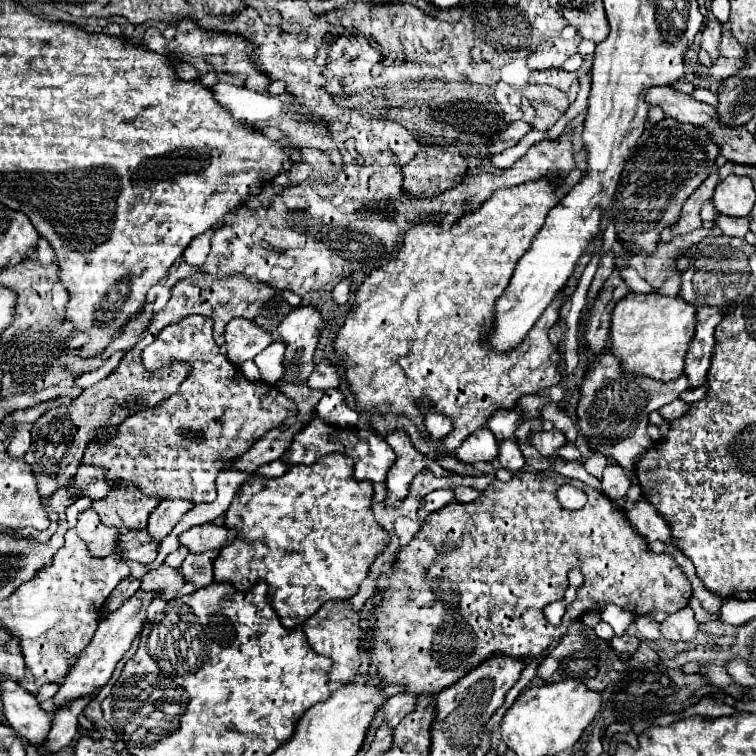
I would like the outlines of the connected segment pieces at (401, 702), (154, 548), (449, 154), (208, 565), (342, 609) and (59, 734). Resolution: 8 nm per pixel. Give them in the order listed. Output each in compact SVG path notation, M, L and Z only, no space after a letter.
M400 692L400 694L392 696L392 698L388 698L388 702L386 702L386 704L382 706L382 710L380 710L380 714L386 718L384 722L386 722L388 726L392 726L392 728L398 726L398 722L400 722L406 714L414 712L416 700L418 700L418 696L412 694L412 692Z
M130 530L120 536L118 548L122 548L122 554L128 562L134 560L140 564L148 564L156 558L160 542L154 540L148 530Z
M446 146L420 148L402 168L402 190L410 198L432 198L448 188L456 188L468 166L460 152Z
M202 552L202 554L188 554L182 562L182 572L186 576L186 582L196 584L196 588L204 588L214 582L214 558L218 558L218 552Z
M348 600L326 602L312 618L308 618L302 624L302 630L304 630L312 650L316 654L332 658L332 666L328 670L328 680L330 682L344 684L358 672L358 668L360 668L360 636L362 636L362 628L360 628L358 612L354 612L350 608Z
M94 694L90 698L76 698L68 704L64 704L60 710L56 710L56 714L52 718L52 730L48 734L48 742L40 748L42 754L60 752L74 740L76 730L78 730L78 716L92 698L94 698Z

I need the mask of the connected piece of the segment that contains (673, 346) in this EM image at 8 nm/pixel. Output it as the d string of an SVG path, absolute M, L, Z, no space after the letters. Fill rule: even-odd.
M660 292L628 294L612 312L610 342L626 372L666 382L682 374L682 362L688 352L688 344L694 338L694 326L696 308L680 296L664 296Z

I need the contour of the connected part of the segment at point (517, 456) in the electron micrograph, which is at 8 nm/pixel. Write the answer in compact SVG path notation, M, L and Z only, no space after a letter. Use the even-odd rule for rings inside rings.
M512 440L500 442L498 462L500 462L502 468L506 468L506 470L510 470L510 472L518 472L518 470L522 470L524 464L526 464L526 460L524 460L524 456L522 456L518 444L512 442Z

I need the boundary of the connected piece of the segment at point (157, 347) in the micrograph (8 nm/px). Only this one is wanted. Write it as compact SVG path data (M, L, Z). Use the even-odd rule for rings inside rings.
M192 316L192 318L184 318L184 322L178 322L176 326L166 326L160 332L158 340L152 342L144 350L146 368L160 368L174 360L182 360L192 366L192 374L188 374L188 378L184 378L178 392L164 398L164 402L158 402L154 408L140 410L138 414L128 418L124 422L124 426L120 426L120 430L116 430L116 438L112 438L112 444L92 446L92 450L88 450L88 454L84 454L84 462L102 466L104 472L108 474L110 484L114 484L114 486L136 484L136 486L140 486L140 490L144 490L144 494L156 494L162 498L182 496L182 498L190 498L194 504L214 502L214 498L216 498L214 480L216 480L218 472L222 470L224 460L242 456L244 452L248 452L260 436L264 436L268 430L280 426L282 420L286 420L288 416L294 416L298 410L296 410L296 404L290 398L286 398L274 384L250 382L244 378L242 370L238 366L234 366L228 360L228 356L222 354L222 348L214 342L210 318ZM186 430L202 432L202 438L200 440L188 438L188 436L184 436Z

